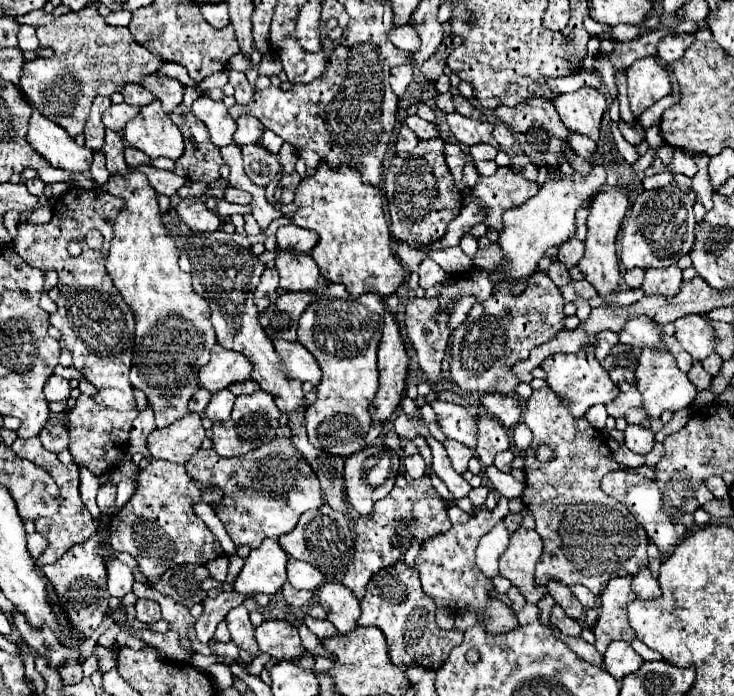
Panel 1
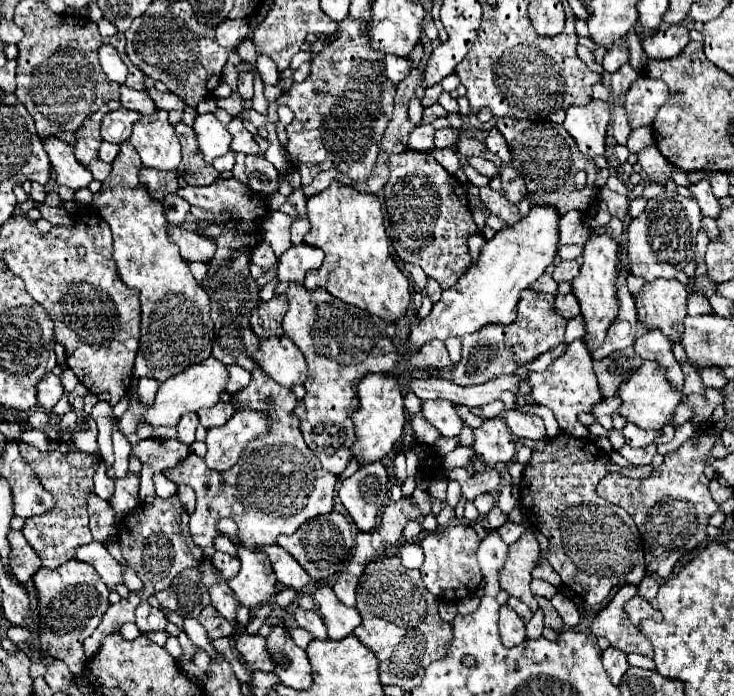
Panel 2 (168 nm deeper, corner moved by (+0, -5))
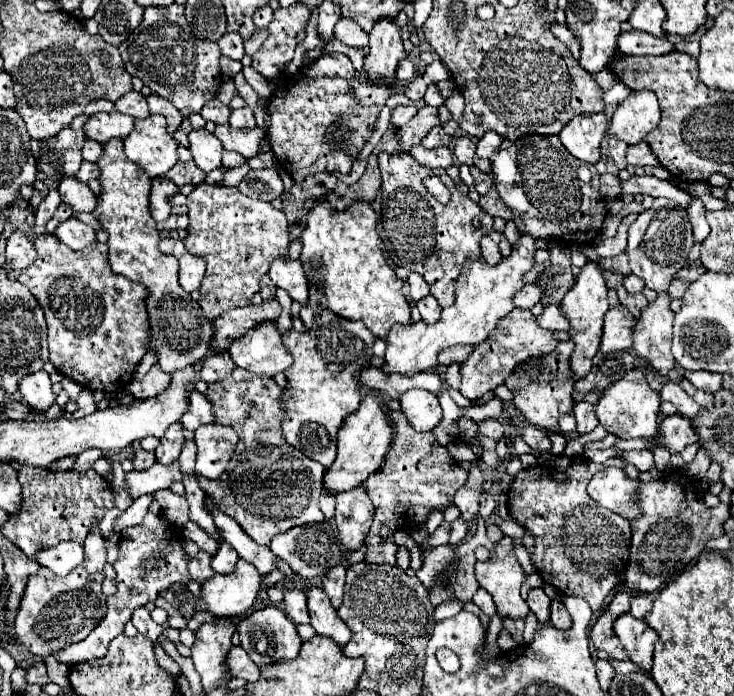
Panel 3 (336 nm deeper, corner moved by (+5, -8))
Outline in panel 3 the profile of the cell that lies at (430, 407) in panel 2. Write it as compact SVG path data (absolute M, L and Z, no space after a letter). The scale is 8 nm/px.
M408 390L400 396L402 412L418 432L430 432L442 418L442 408L436 394L428 390Z

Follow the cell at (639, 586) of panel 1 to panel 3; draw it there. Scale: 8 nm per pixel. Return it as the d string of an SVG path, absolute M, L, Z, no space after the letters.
M624 614L614 622L614 632L628 650L630 660L642 666L646 672L650 672L652 650L654 650L654 642L658 640L658 634L650 630L644 620L636 620L630 614Z

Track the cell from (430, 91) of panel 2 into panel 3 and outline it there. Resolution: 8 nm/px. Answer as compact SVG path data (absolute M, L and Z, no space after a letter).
M414 104L410 106L398 106L394 112L392 112L392 124L394 126L404 126L408 120L412 120L416 116L418 108Z

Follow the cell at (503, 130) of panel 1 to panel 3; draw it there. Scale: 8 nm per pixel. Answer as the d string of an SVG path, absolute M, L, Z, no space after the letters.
M486 132L486 134L478 140L476 154L478 154L480 158L488 158L488 160L490 160L492 154L498 152L500 144L502 144L502 136L500 136L500 134L496 134L496 132Z

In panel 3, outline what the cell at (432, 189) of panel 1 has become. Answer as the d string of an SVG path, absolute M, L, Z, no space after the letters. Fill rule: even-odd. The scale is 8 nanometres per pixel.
M378 154L378 166L382 172L382 206L380 206L380 218L378 218L378 234L384 240L384 246L388 250L388 256L396 266L408 268L412 272L418 272L430 286L430 294L440 302L442 308L454 304L454 292L456 292L456 280L462 272L462 264L466 258L480 258L480 238L492 230L492 216L488 216L476 202L472 202L468 196L452 196L450 202L444 206L438 202L426 188L424 180L428 176L434 176L436 172L430 168L420 166L410 154ZM478 216L482 222L480 228L474 228L472 220Z

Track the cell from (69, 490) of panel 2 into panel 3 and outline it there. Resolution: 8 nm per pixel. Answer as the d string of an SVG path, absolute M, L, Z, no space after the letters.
M20 464L18 480L22 484L24 504L22 510L10 516L10 520L2 526L2 534L32 560L36 558L36 552L40 552L40 548L52 548L64 540L82 544L88 536L90 526L100 520L108 508L114 506L112 488L106 486L106 480L92 468L88 472L52 472Z

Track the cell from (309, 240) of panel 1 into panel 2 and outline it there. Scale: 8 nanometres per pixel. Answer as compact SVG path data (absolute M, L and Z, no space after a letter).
M293 245L287 249L277 267L277 281L287 281L287 283L297 283L301 285L305 275L313 269L319 269L323 263L323 253L321 249L313 249L311 245Z

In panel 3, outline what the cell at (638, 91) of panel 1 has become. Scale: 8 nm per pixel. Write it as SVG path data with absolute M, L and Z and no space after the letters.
M630 92L610 120L610 134L626 144L638 144L660 122L660 106L654 92Z

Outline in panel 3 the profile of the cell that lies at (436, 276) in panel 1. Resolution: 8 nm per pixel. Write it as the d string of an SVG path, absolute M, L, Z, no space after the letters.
M428 294L428 296L426 296L426 298L422 298L422 300L418 300L418 302L416 302L416 308L420 310L422 320L426 320L428 324L436 322L436 320L440 318L440 312L442 312L442 308L440 308L438 300L436 300L432 294Z

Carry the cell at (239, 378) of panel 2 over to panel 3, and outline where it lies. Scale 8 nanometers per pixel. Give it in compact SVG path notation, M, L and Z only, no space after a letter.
M222 352L220 356L210 354L202 364L200 378L204 378L204 382L212 384L212 382L228 376L228 372L232 372L232 368L234 368L234 364L232 364L232 358L228 356L228 352Z

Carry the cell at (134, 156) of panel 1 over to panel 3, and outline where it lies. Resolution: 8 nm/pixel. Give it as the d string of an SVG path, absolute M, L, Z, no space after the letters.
M154 178L152 180L152 190L150 190L150 214L156 222L164 222L172 208L170 208L170 198L178 194L178 186L172 184L168 178Z

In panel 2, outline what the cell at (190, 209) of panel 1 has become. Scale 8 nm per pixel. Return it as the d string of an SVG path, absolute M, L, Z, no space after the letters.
M181 225L169 227L169 229L167 229L167 235L169 235L169 239L179 247L181 257L183 257L187 263L193 263L193 261L209 263L209 261L213 259L215 247L213 247L213 241L207 239L205 235L193 233L193 231L189 231L189 229L181 227Z

